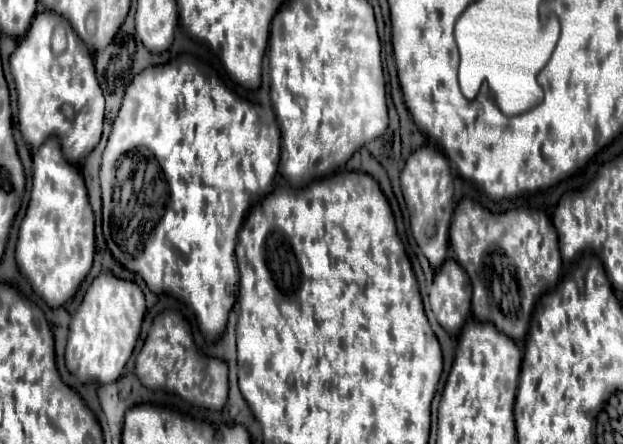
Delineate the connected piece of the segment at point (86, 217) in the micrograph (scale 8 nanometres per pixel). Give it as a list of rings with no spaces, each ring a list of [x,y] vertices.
[[[50,137],[34,153],[34,185],[32,185],[26,215],[20,223],[18,243],[16,243],[18,269],[28,279],[34,293],[40,295],[48,307],[56,309],[74,297],[74,293],[78,291],[80,283],[84,281],[84,277],[88,275],[88,271],[92,267],[92,257],[94,257],[94,215],[92,215],[92,209],[88,203],[84,179],[74,165],[66,163],[56,137]]]

